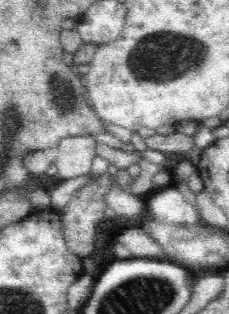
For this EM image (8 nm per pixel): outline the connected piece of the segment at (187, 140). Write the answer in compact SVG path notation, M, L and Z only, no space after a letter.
M178 131L166 135L155 133L153 136L146 137L145 143L148 149L158 150L166 156L168 154L181 154L182 158L189 160L194 166L197 166L202 152L202 149L194 143L192 135L189 136Z

